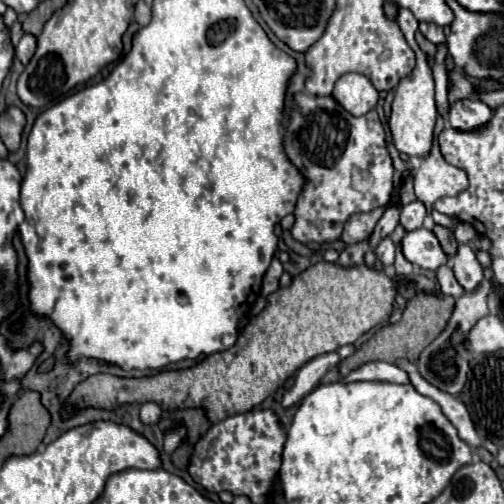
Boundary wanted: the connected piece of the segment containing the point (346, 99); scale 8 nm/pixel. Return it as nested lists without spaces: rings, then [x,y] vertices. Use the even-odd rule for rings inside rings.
[[[356,72],[340,76],[332,96],[344,110],[348,110],[354,116],[362,116],[378,104],[378,92],[372,86],[372,82]]]

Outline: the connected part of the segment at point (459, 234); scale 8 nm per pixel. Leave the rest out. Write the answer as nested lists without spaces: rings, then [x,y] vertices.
[[[460,222],[460,224],[456,226],[456,240],[458,240],[460,244],[466,244],[466,242],[470,242],[470,240],[474,240],[474,238],[476,238],[476,230],[474,230],[470,224]]]

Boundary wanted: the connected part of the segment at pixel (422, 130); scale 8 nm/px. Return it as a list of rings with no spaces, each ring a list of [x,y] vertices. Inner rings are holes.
[[[400,8],[396,18],[402,33],[409,46],[415,52],[416,68],[412,70],[410,76],[402,78],[400,84],[394,90],[394,102],[392,102],[392,112],[390,112],[390,134],[392,142],[398,152],[404,152],[408,156],[418,156],[426,158],[432,150],[432,138],[434,138],[434,124],[436,124],[436,104],[434,104],[434,80],[432,80],[432,70],[426,62],[426,54],[420,50],[416,43],[415,34],[418,31],[419,22],[408,9]]]

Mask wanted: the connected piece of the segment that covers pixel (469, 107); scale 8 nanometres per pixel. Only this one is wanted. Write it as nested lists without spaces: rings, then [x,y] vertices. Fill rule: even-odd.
[[[462,100],[450,106],[448,122],[460,132],[476,132],[492,120],[492,110],[482,100]]]

